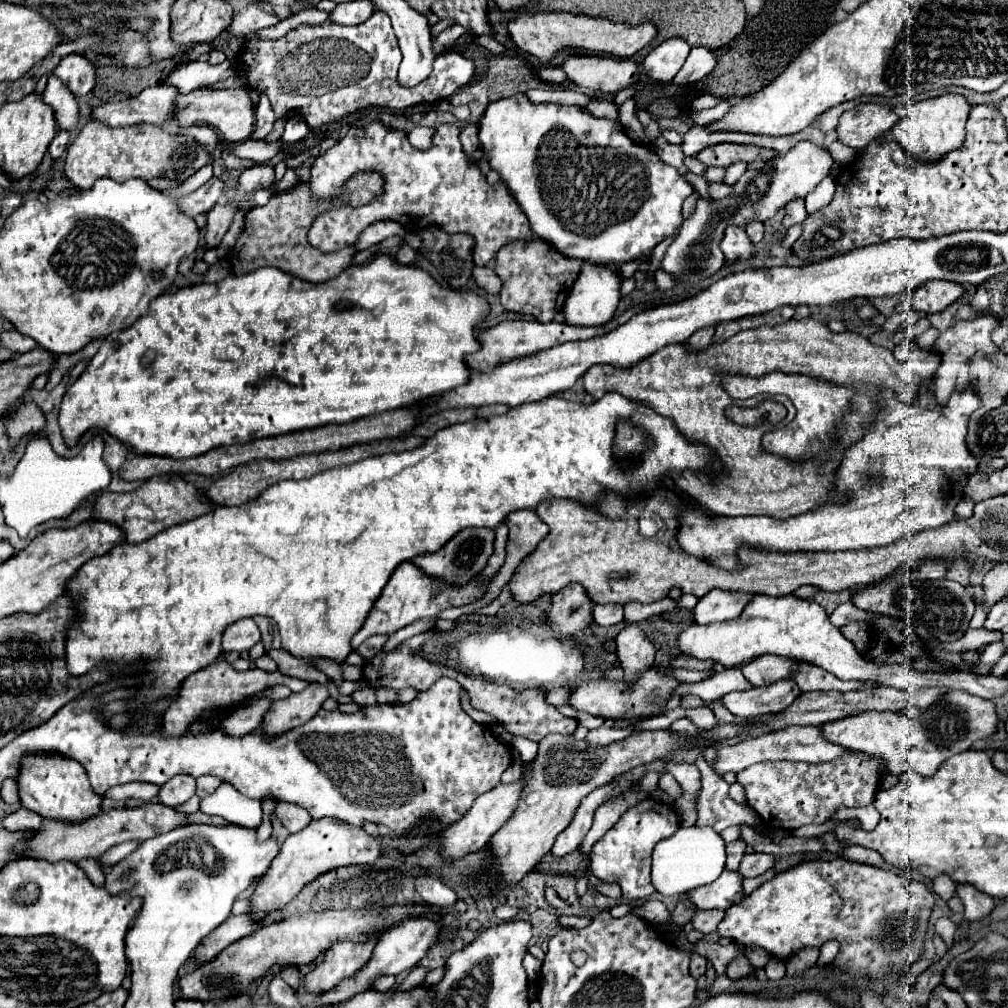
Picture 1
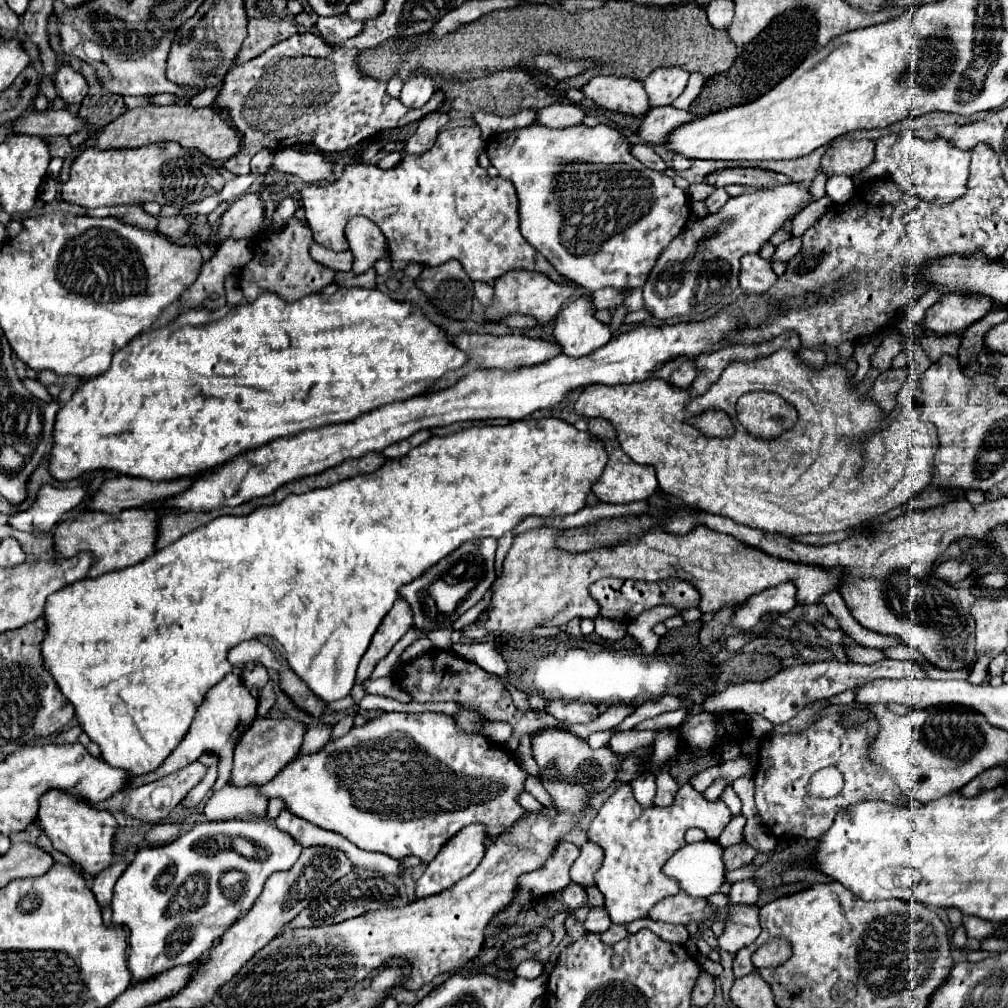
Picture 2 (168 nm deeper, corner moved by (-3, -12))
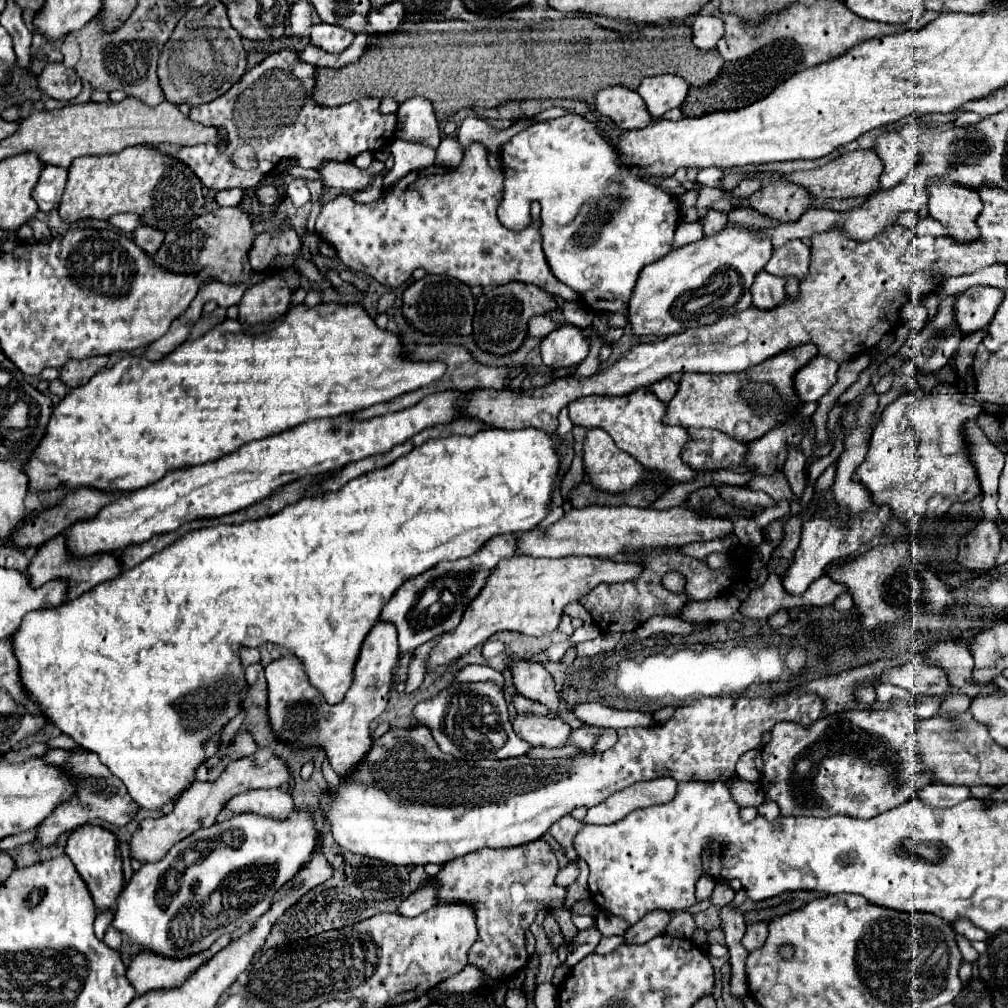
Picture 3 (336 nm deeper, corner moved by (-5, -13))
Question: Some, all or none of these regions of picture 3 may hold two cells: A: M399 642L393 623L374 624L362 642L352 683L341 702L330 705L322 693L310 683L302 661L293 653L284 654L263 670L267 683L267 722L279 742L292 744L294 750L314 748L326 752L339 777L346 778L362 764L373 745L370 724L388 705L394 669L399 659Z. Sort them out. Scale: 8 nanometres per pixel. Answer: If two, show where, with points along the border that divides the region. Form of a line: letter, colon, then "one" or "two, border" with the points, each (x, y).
A: one

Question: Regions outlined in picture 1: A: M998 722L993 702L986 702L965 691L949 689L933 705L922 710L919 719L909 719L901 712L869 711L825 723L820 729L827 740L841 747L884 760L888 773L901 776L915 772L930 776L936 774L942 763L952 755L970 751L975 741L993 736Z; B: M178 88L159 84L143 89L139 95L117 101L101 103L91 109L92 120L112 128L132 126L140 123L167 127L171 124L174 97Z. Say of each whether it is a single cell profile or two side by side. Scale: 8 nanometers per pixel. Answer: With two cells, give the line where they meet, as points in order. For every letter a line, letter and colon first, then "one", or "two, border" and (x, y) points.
A: one
B: one

